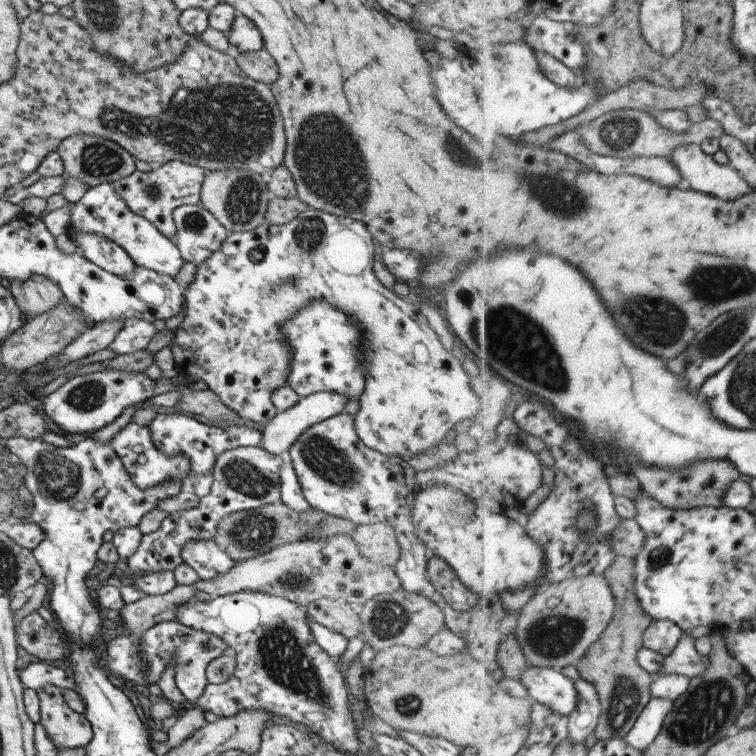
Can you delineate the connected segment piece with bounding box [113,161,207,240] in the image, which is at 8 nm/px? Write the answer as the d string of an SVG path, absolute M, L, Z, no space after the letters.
M168 161L154 166L154 170L150 172L136 170L130 176L113 182L113 187L132 212L149 220L161 233L164 233L164 236L173 240L177 231L173 212L182 205L200 204L201 186L206 175L206 171L199 166L182 161Z

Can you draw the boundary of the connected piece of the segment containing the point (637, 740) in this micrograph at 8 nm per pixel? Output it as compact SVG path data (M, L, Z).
M654 697L646 710L640 715L637 725L629 732L628 742L643 751L650 748L662 732L674 705L675 701L670 699Z

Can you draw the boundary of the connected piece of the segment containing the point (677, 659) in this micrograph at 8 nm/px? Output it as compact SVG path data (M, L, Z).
M684 631L680 644L665 658L665 667L658 674L683 674L693 679L708 670L709 665L713 663L711 655L702 654L698 650L697 640L689 633Z

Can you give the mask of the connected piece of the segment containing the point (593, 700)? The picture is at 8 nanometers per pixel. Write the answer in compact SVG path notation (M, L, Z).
M580 676L577 680L580 691L578 708L571 714L570 738L576 743L586 742L586 738L596 732L603 715L603 702L598 687L588 679Z

